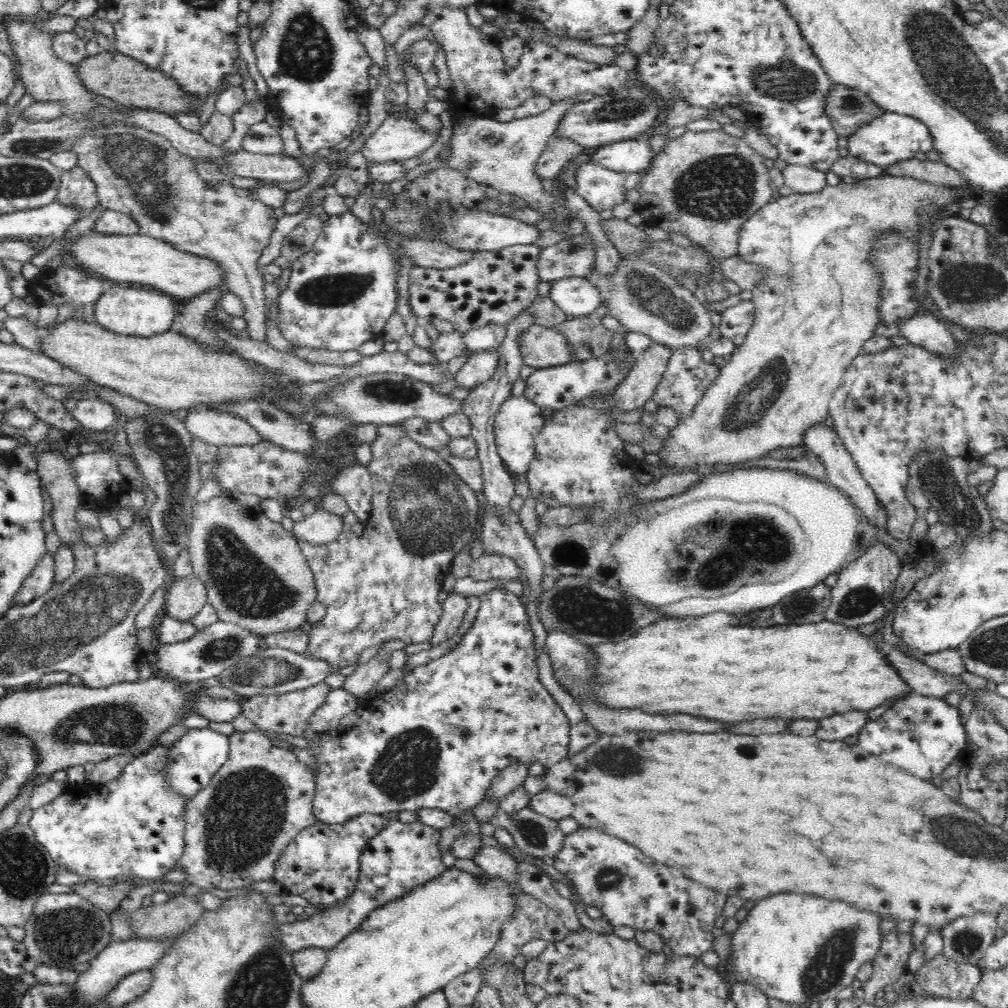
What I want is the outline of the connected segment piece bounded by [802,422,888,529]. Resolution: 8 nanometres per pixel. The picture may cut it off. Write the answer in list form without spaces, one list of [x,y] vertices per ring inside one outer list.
[[[824,423],[814,424],[806,430],[804,434],[804,442],[802,442],[802,449],[814,453],[817,458],[822,460],[824,467],[827,471],[829,484],[838,488],[850,502],[855,505],[862,515],[868,519],[870,525],[878,527],[878,529],[887,529],[888,514],[880,501],[878,501],[877,495],[873,492],[873,489],[867,484],[867,481],[862,477],[858,466],[851,458],[851,454],[847,452],[845,444],[842,439],[837,435],[835,429],[827,427]]]

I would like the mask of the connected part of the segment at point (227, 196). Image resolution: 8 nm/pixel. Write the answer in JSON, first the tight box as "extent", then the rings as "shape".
{"extent":[71,124,278,342],"shape":[[[110,124],[86,131],[71,148],[77,156],[77,165],[94,181],[102,210],[123,212],[140,225],[140,235],[160,239],[178,251],[193,253],[195,256],[211,259],[224,271],[225,284],[237,294],[244,304],[245,329],[249,339],[266,342],[267,310],[264,289],[269,278],[258,270],[258,260],[276,228],[278,217],[274,208],[256,200],[251,190],[233,187],[230,179],[220,184],[206,184],[199,175],[195,159],[182,154],[165,137],[158,133],[128,124]]]}

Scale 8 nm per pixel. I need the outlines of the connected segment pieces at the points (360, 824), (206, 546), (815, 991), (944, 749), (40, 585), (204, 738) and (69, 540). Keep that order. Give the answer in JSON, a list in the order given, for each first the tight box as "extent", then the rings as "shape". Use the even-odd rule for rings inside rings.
[{"extent":[273,812,387,906],"shape":[[[364,812],[340,824],[314,822],[312,826],[302,829],[302,832],[283,848],[275,864],[273,880],[282,884],[284,892],[302,896],[312,906],[330,906],[333,902],[344,901],[357,887],[362,851],[386,826],[387,821],[383,815]]]},{"extent":[189,496,318,636],"shape":[[[216,496],[193,506],[189,540],[191,574],[206,585],[208,604],[215,608],[220,621],[235,622],[244,630],[266,636],[296,630],[307,620],[306,611],[318,598],[315,576],[295,536],[281,522],[272,522],[258,508],[241,505],[230,497]]]},{"extent":[727,894,883,1006],"shape":[[[776,894],[776,896],[768,896],[762,902],[757,902],[753,908],[749,910],[747,917],[739,923],[739,928],[734,932],[732,945],[730,948],[730,960],[733,960],[733,968],[728,971],[727,981],[734,986],[736,982],[746,982],[747,984],[754,984],[762,993],[768,998],[776,998],[784,1003],[789,1003],[792,1006],[803,1006],[818,1001],[836,999],[837,994],[848,986],[852,985],[856,974],[860,967],[865,963],[873,963],[874,958],[878,955],[878,951],[882,947],[883,936],[880,930],[880,921],[882,917],[876,912],[864,912],[864,910],[856,910],[854,906],[840,902],[840,900],[826,900],[826,898],[818,898],[812,894]]]},{"extent":[856,693,967,780],"shape":[[[912,693],[898,699],[876,720],[869,721],[858,734],[856,744],[877,756],[884,764],[894,765],[908,774],[929,780],[931,777],[941,776],[942,770],[948,768],[959,756],[959,753],[966,748],[967,731],[965,721],[962,719],[958,707],[950,705],[946,699]]]},{"extent":[13,552,55,606],"shape":[[[47,552],[42,556],[38,564],[32,569],[30,576],[24,579],[24,584],[20,586],[13,606],[32,603],[36,598],[41,598],[52,589],[55,577],[54,565],[53,554]]]},{"extent":[167,711,229,800],"shape":[[[188,711],[183,719],[179,720],[182,726],[187,726],[188,732],[176,741],[167,752],[167,784],[177,794],[181,794],[185,800],[196,796],[197,792],[210,784],[210,779],[218,772],[218,769],[227,761],[229,755],[228,736],[214,732],[207,728],[211,720],[196,711]]]},{"extent":[37,451,83,547],"shape":[[[45,451],[38,458],[37,474],[42,480],[50,498],[52,499],[53,510],[51,512],[52,521],[54,521],[55,533],[60,537],[60,541],[68,547],[71,547],[74,542],[82,540],[83,528],[76,520],[78,508],[81,508],[80,498],[81,491],[78,489],[76,480],[72,475],[70,464],[71,459],[58,451]]]}]

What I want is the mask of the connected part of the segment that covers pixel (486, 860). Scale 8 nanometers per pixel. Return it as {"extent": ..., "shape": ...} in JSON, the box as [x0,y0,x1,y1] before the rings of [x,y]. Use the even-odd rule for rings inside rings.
{"extent":[472,845,518,886],"shape":[[[483,845],[480,852],[472,858],[480,869],[487,872],[489,876],[499,876],[511,886],[518,884],[518,863],[512,855],[505,850],[494,846]]]}

